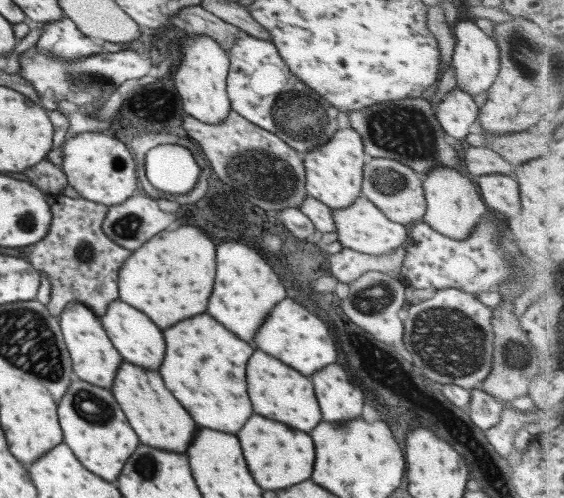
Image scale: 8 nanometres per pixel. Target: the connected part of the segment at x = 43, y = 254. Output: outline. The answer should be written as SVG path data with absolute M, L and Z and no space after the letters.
M59 195L49 208L52 221L48 234L20 249L34 269L46 273L50 283L50 301L46 305L48 313L58 315L64 305L78 302L99 317L106 311L108 303L118 299L117 271L130 255L122 246L110 241L101 230L101 221L109 207L80 197Z

